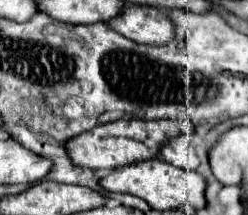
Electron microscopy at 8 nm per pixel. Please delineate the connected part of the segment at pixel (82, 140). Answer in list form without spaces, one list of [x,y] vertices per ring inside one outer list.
[[[130,119],[130,121],[114,121],[98,125],[90,131],[84,131],[70,141],[66,141],[66,153],[70,153],[70,161],[78,167],[88,169],[114,169],[120,165],[128,165],[132,161],[152,159],[158,153],[158,147],[162,141],[176,137],[176,135],[192,135],[194,125],[190,119],[170,121],[170,119],[156,119],[156,121],[144,121],[144,119]]]

